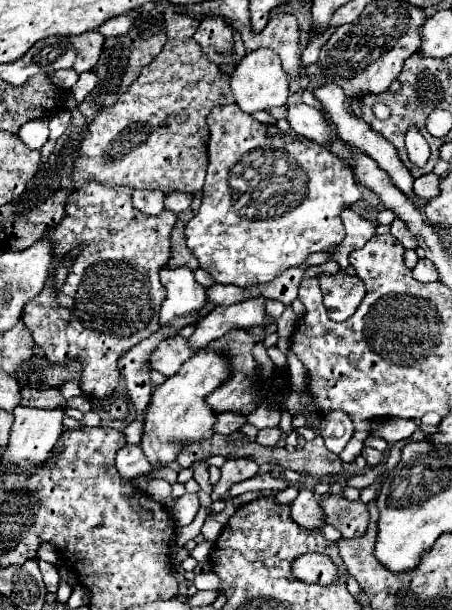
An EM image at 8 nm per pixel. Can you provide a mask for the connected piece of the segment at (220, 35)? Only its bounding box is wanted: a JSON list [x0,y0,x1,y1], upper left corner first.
[194,17,238,67]

